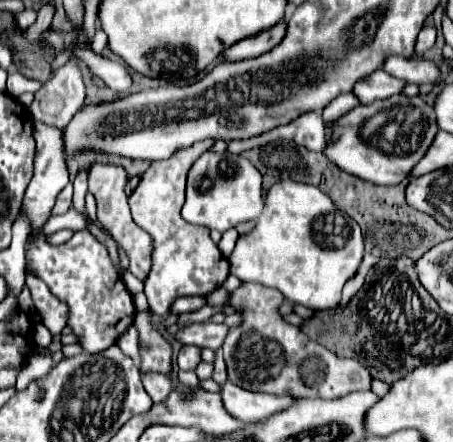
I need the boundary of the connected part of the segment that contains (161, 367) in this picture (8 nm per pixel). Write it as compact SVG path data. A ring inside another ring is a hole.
M151 309L137 313L135 327L139 333L139 355L141 355L139 369L141 369L141 373L153 373L155 371L155 373L169 375L173 369L173 361L171 361L173 347L161 335L157 325L153 323Z

